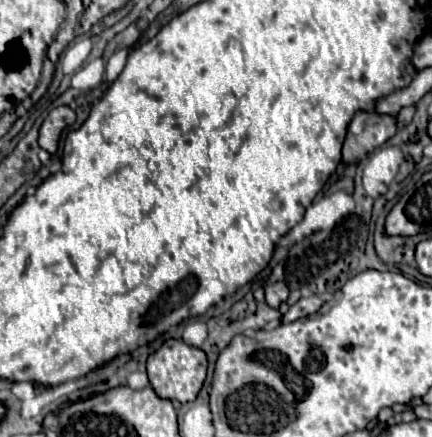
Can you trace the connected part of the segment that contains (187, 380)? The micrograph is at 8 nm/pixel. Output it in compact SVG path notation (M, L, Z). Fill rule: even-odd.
M166 340L148 358L148 378L150 378L150 384L156 390L156 394L160 398L178 400L180 404L196 400L196 396L204 384L204 378L206 378L206 368L208 368L206 354L200 348L188 346L182 340Z

